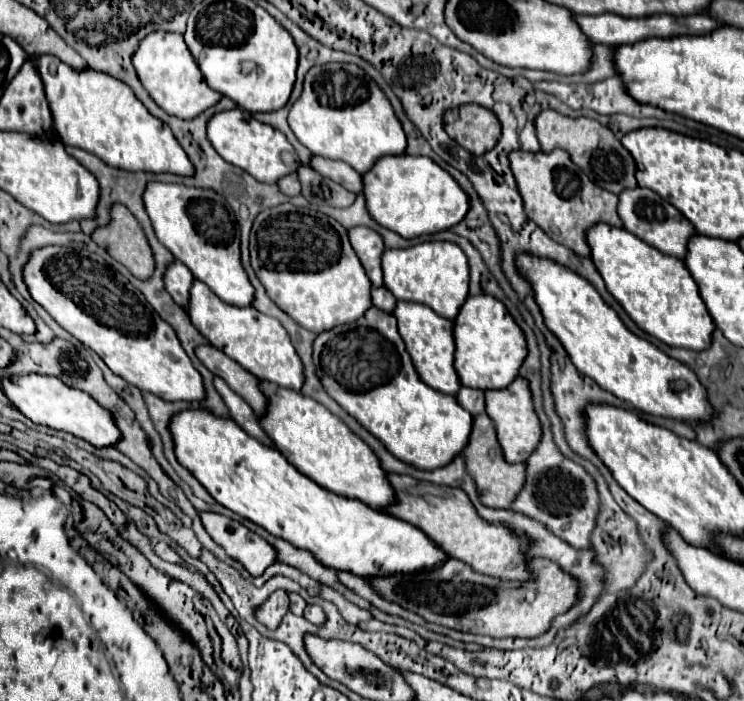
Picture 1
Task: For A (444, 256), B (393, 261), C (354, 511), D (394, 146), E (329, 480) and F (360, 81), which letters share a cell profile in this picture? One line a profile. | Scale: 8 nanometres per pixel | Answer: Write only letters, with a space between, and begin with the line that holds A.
A B
C
D F
E

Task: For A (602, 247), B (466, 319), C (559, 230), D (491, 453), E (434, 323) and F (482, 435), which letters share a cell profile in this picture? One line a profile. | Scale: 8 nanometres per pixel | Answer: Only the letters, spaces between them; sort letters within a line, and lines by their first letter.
A
B
C
D F
E

